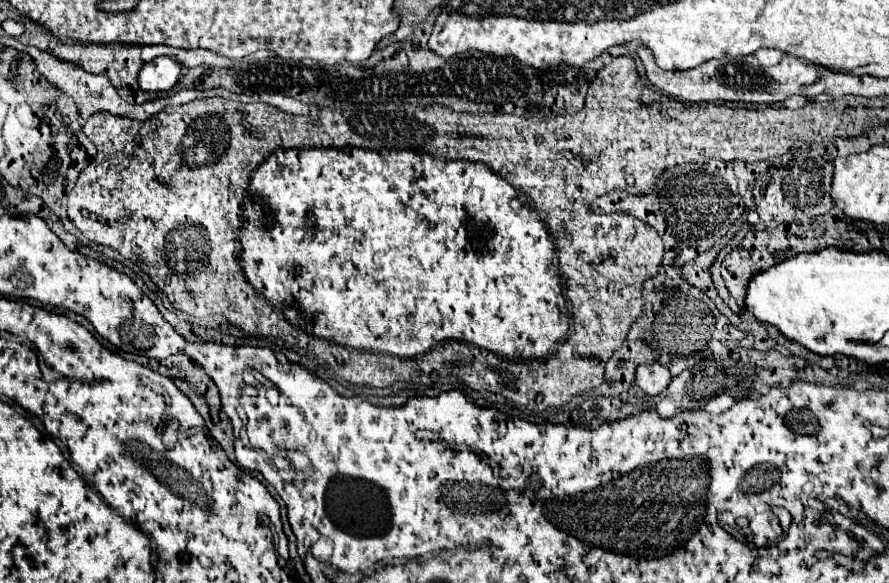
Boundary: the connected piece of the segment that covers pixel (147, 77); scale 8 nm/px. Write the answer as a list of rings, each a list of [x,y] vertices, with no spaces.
[[[157,57],[145,63],[139,71],[137,83],[141,91],[169,91],[181,75],[181,65],[171,57]]]

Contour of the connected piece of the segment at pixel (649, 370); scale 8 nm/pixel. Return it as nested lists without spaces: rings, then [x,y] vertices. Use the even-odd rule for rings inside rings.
[[[653,363],[653,365],[641,365],[637,367],[637,379],[635,383],[645,391],[645,395],[649,397],[655,397],[659,393],[663,393],[667,389],[671,381],[671,375],[669,375],[669,369],[659,365],[659,363]]]

